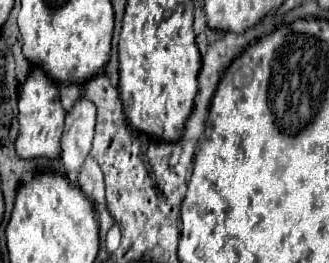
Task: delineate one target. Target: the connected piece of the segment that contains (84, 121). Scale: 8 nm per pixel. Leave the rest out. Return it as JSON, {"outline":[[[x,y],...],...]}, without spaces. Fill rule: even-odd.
{"outline":[[[81,96],[65,116],[65,128],[61,138],[61,160],[65,172],[79,172],[87,158],[95,130],[95,104]]]}

